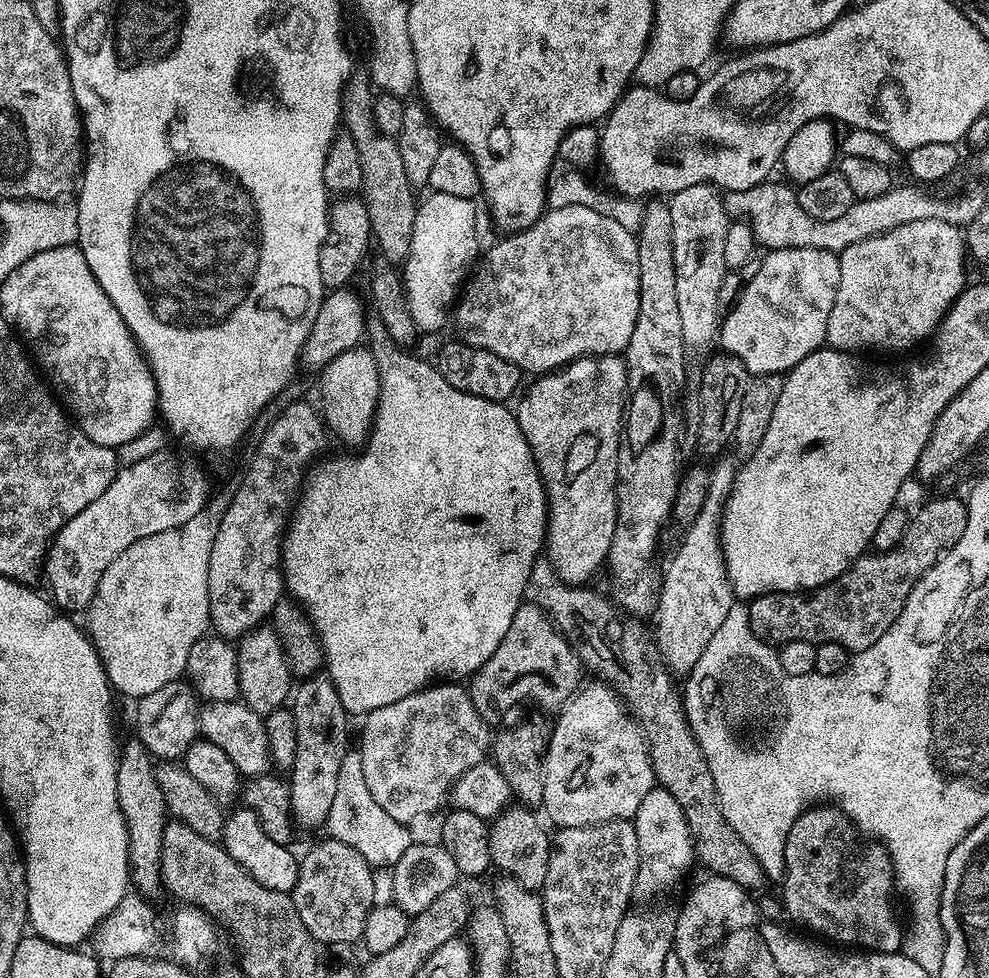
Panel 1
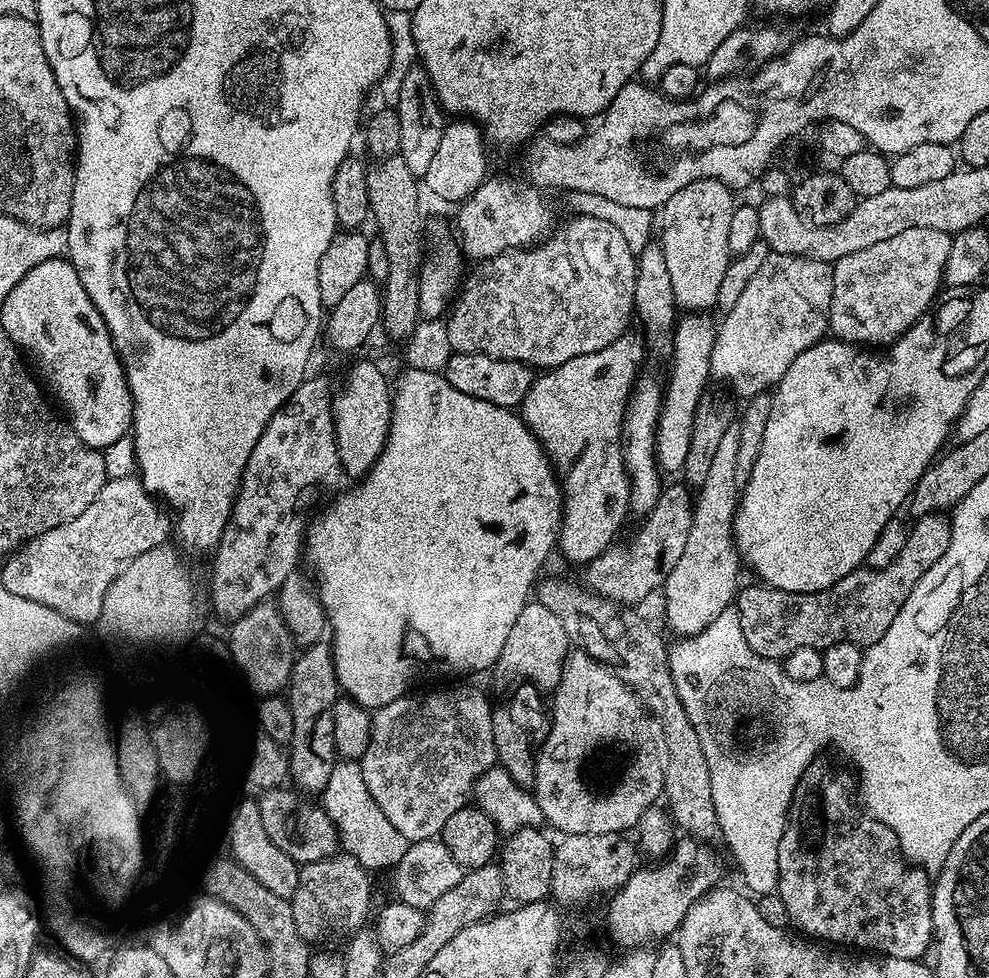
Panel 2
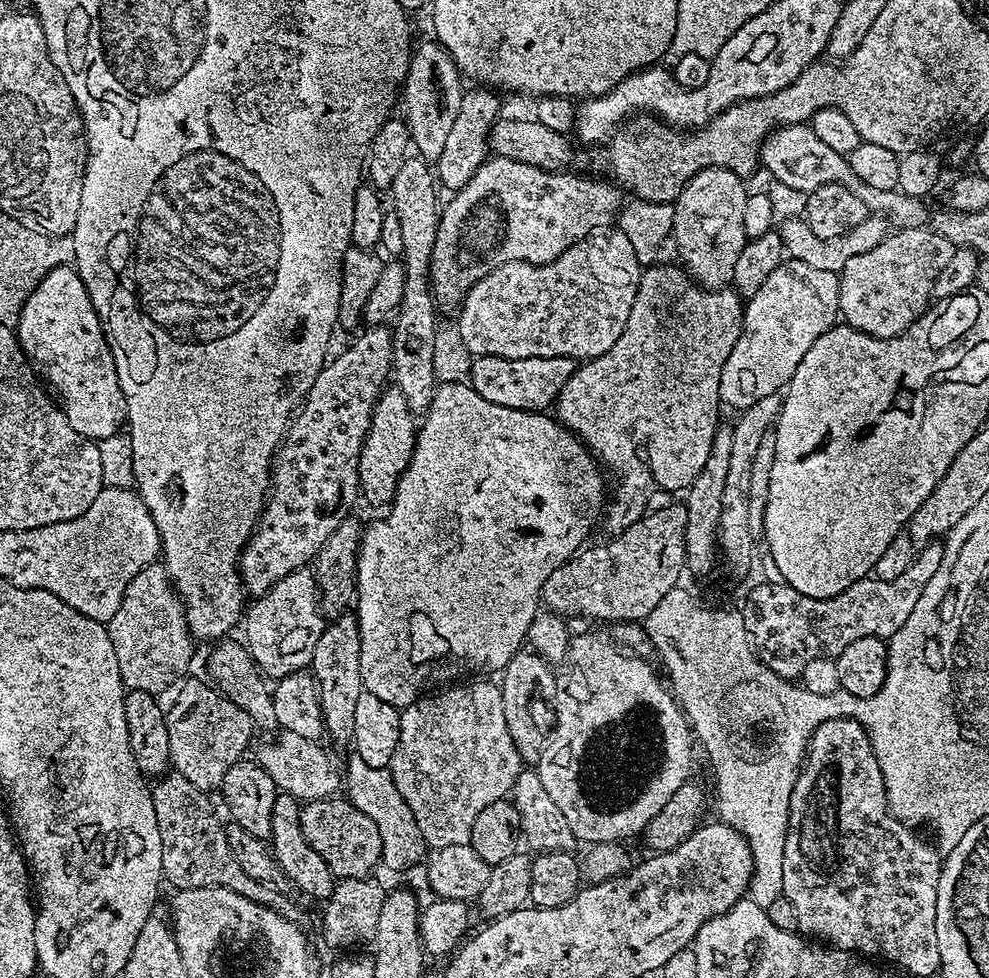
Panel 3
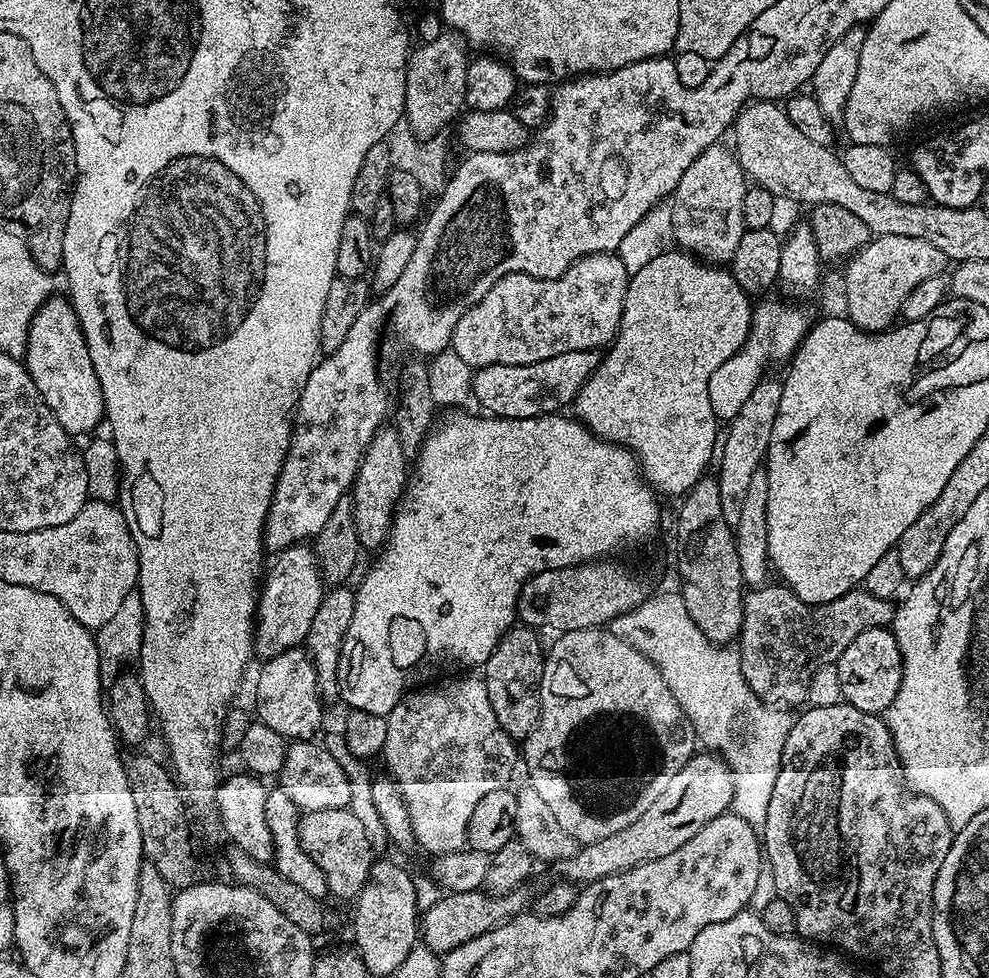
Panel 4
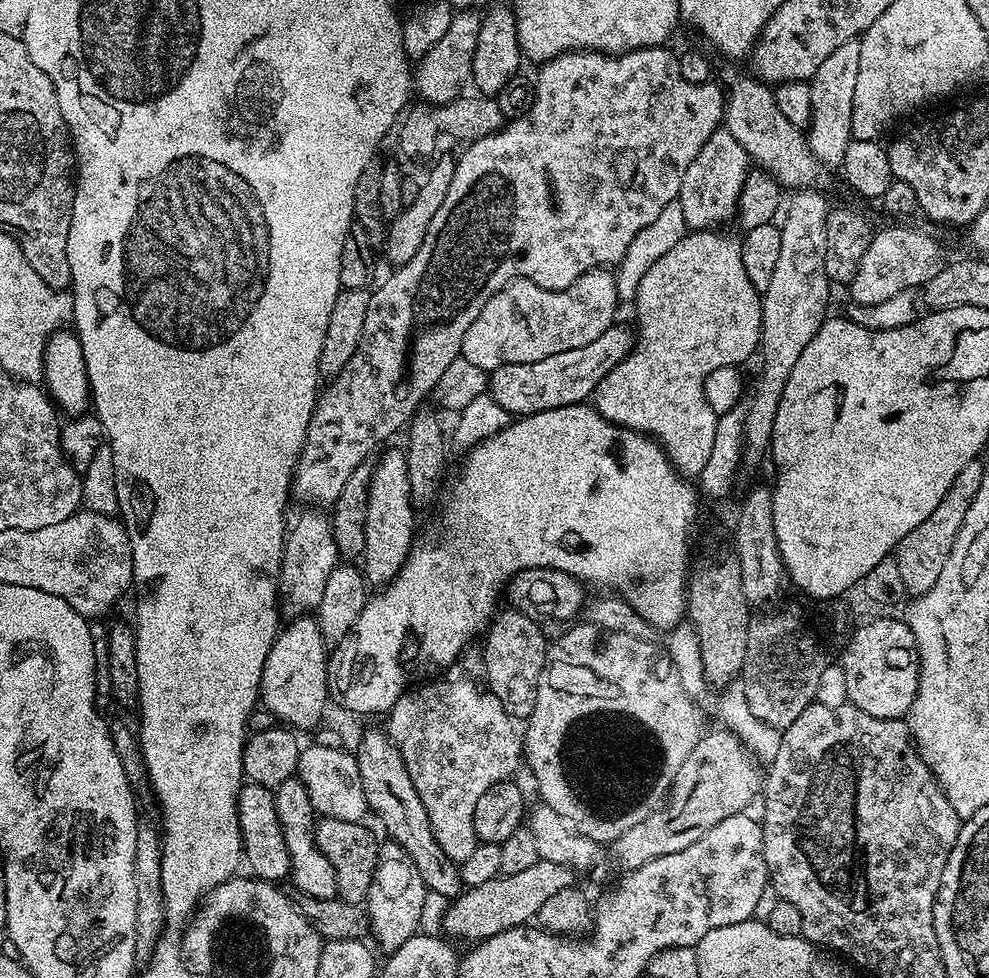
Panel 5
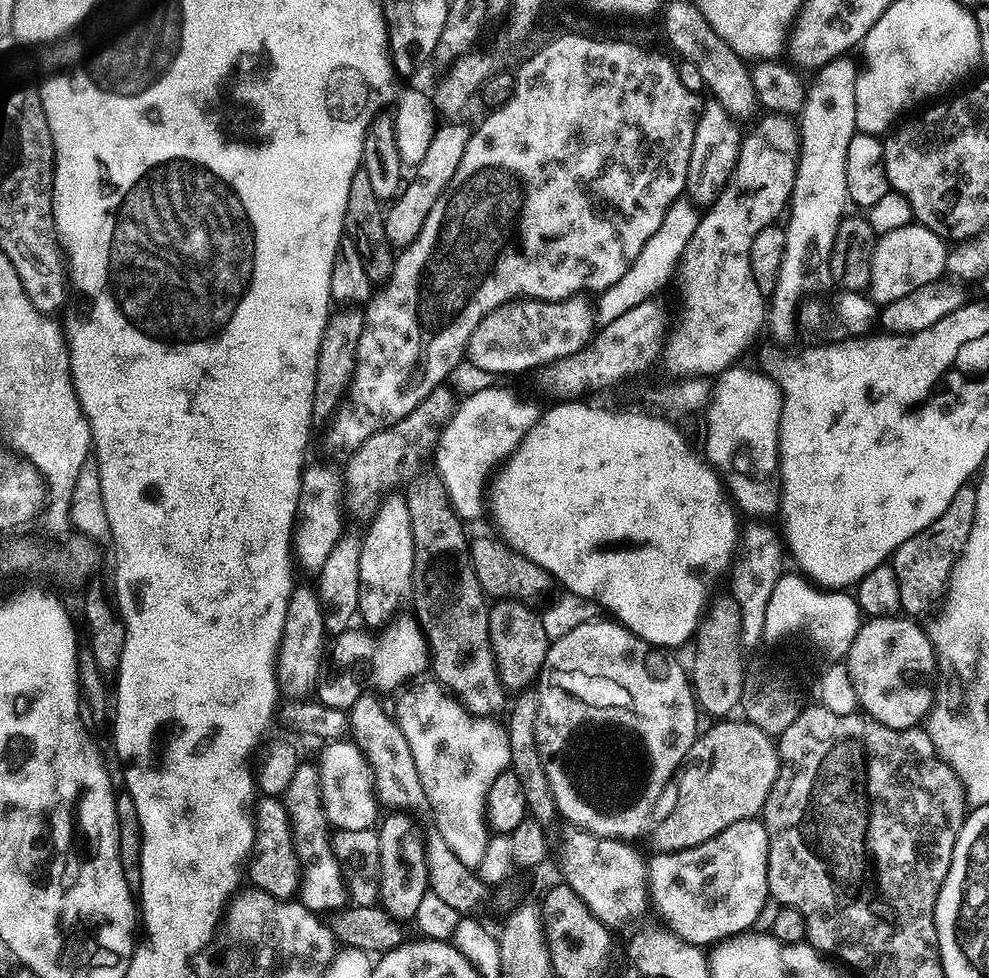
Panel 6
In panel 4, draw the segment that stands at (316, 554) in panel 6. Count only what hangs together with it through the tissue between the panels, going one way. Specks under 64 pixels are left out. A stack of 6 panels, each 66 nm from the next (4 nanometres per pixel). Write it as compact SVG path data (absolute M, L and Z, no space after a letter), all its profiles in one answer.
M304 542L281 549L257 599L253 629L253 653L262 660L299 647L306 639L324 593L323 577L315 551Z

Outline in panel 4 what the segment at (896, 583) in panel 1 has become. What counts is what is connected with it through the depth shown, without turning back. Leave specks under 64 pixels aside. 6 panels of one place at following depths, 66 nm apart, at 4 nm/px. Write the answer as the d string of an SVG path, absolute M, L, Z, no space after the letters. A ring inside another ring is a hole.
M780 582L772 583L744 593L738 655L743 676L756 696L769 707L790 710L792 706L803 705L807 699L809 669L813 665L835 665L842 650L846 650L858 634L888 628L894 604L892 600L874 598L874 594L863 590L853 590L825 604L802 604L791 588ZM766 665L768 669L764 672ZM776 676L784 676L784 680L776 680Z

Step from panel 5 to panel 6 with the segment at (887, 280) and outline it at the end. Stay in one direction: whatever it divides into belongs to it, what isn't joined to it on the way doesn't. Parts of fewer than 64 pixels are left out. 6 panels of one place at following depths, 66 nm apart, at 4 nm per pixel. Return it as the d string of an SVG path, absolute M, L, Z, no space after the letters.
M915 222L902 226L902 230L883 233L874 246L867 295L876 305L885 306L898 298L906 298L918 286L941 279L946 272L948 249L949 245L934 230Z

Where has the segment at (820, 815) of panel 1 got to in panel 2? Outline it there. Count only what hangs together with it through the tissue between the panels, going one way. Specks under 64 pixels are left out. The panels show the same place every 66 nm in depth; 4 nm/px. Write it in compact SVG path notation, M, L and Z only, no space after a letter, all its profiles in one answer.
M820 767L808 769L798 789L798 799L791 809L790 819L776 854L778 877L780 876L778 893L789 911L791 927L801 928L805 937L815 938L832 946L871 950L890 958L924 958L927 952L929 955L934 944L933 885L930 883L929 873L904 859L898 838L894 830L890 830L890 826L869 816L859 803L852 804L854 780L851 775L848 777L844 772L831 772L828 768Z

